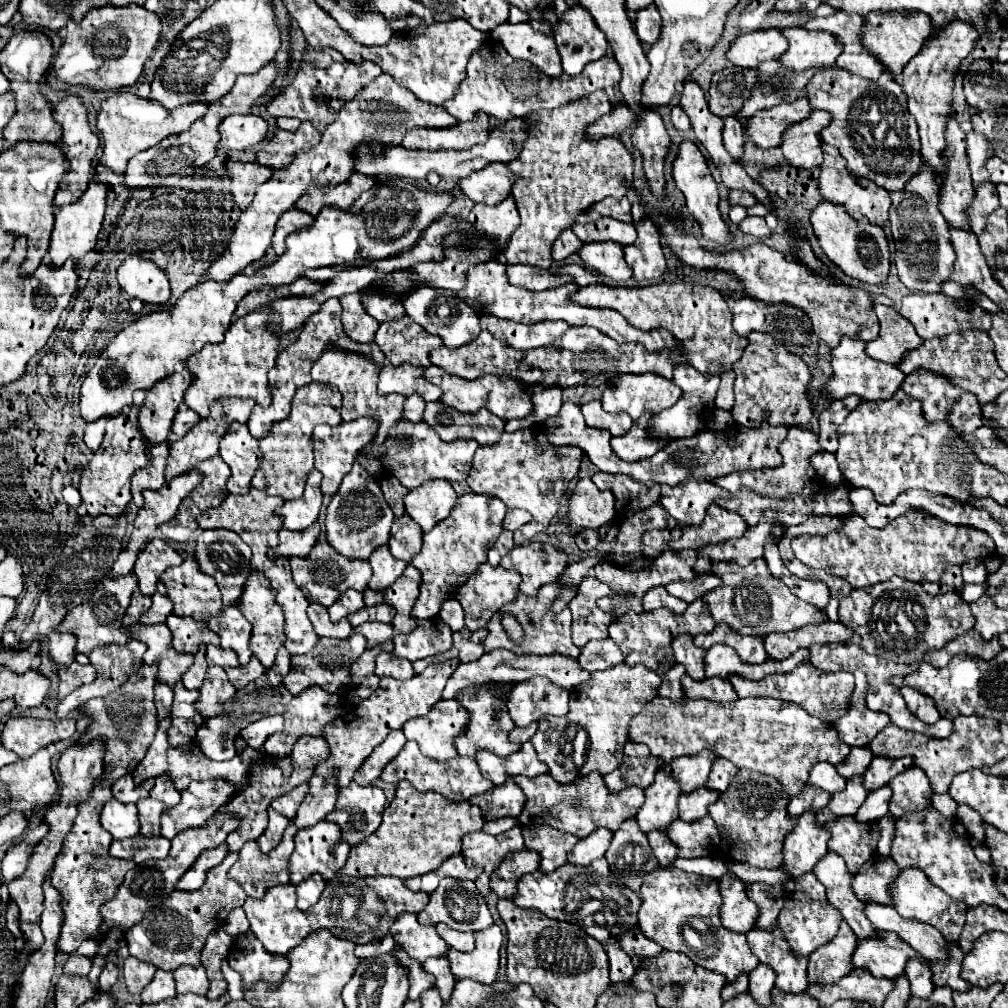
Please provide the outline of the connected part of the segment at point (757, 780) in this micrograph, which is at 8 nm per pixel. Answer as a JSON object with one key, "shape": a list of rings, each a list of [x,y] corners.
{"shape":[[[747,768],[737,772],[733,784],[709,806],[709,816],[715,820],[723,838],[721,854],[725,858],[741,860],[757,868],[781,868],[783,840],[795,826],[795,820],[787,814],[789,798],[783,794],[781,784],[773,776],[761,776],[761,772],[749,772]]]}

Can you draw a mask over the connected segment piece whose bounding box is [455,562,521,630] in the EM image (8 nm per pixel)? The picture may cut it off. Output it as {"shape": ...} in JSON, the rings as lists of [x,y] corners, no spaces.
{"shape":[[[489,562],[481,564],[481,568],[477,568],[477,572],[457,590],[455,600],[461,604],[463,614],[465,614],[465,626],[469,630],[479,630],[485,628],[489,618],[507,602],[515,600],[515,594],[519,590],[519,580],[521,576],[517,572],[513,572],[513,568],[501,568],[501,566],[491,566]]]}

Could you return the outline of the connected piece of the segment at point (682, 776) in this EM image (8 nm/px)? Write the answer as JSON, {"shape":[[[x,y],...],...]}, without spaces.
{"shape":[[[699,752],[699,756],[681,756],[681,760],[673,760],[673,764],[665,764],[661,770],[675,776],[683,792],[693,792],[707,782],[713,760],[713,752]]]}

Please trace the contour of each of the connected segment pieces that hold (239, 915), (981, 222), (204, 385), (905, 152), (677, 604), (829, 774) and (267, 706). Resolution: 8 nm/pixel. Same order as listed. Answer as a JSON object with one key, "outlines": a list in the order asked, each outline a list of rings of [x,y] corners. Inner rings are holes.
{"outlines":[[[[235,908],[235,910],[229,914],[229,918],[227,918],[227,928],[225,928],[225,930],[229,932],[229,936],[239,936],[239,934],[243,934],[245,930],[249,930],[249,920],[247,920],[243,908]]],[[[985,182],[985,184],[979,184],[979,190],[975,194],[975,200],[971,204],[971,208],[967,210],[969,212],[969,220],[971,220],[971,228],[973,228],[973,234],[981,234],[983,228],[985,228],[985,222],[987,222],[987,216],[999,206],[999,198],[997,198],[997,188],[993,182]]],[[[269,308],[239,318],[227,330],[225,342],[209,344],[197,356],[187,360],[187,368],[193,372],[193,384],[189,384],[183,396],[187,408],[197,412],[201,418],[207,418],[209,404],[219,398],[253,398],[261,406],[269,404],[271,392],[267,384],[267,372],[273,368],[279,354],[279,336],[265,328],[269,320],[277,320]]],[[[821,68],[813,80],[807,84],[807,98],[811,102],[811,108],[821,108],[833,114],[833,122],[829,128],[825,128],[821,132],[823,142],[835,146],[841,156],[847,160],[847,170],[853,172],[853,176],[857,180],[871,180],[875,184],[879,184],[881,188],[885,188],[887,192],[895,192],[901,190],[905,186],[905,182],[911,180],[911,172],[913,172],[913,164],[911,162],[915,154],[919,154],[921,144],[919,144],[919,134],[917,134],[917,124],[913,120],[913,116],[907,110],[907,100],[905,100],[905,92],[901,92],[901,86],[889,78],[887,74],[881,74],[881,78],[877,82],[873,80],[865,80],[861,76],[853,76],[841,68]],[[887,120],[887,130],[895,132],[895,136],[899,136],[901,142],[893,142],[893,152],[897,154],[895,158],[887,156],[887,152],[891,148],[883,146],[877,142],[875,138],[875,128]],[[897,144],[901,146],[901,150],[897,150]],[[897,158],[903,158],[903,162],[897,162]]],[[[657,586],[649,590],[643,597],[643,609],[645,612],[651,612],[657,608],[669,608],[669,610],[681,614],[681,612],[685,612],[687,604],[679,598],[669,596],[669,592],[665,592],[664,586]]],[[[821,762],[821,764],[815,764],[815,768],[811,770],[811,776],[809,776],[807,784],[809,784],[809,786],[819,786],[819,788],[827,790],[829,794],[835,794],[835,792],[839,792],[841,788],[845,788],[847,780],[835,770],[833,764]]],[[[283,646],[277,654],[275,664],[255,684],[249,684],[249,686],[237,690],[237,694],[225,702],[225,716],[215,716],[215,718],[203,720],[203,724],[197,726],[197,738],[195,738],[197,746],[201,748],[201,752],[205,752],[205,756],[209,760],[233,758],[237,754],[235,738],[239,736],[241,728],[247,728],[253,720],[259,720],[261,716],[273,716],[273,714],[283,712],[285,704],[289,704],[289,700],[293,698],[289,694],[289,690],[283,686],[283,676],[289,672],[289,668],[291,668],[291,654]]]]}

